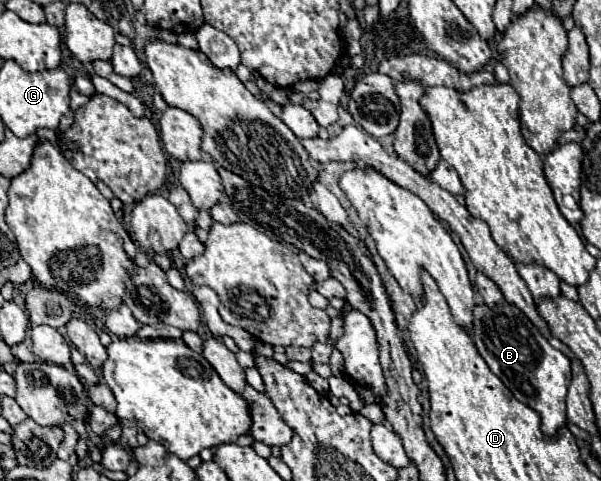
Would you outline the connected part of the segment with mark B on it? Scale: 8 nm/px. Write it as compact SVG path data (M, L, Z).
M505 300L501 306L477 304L473 308L471 336L491 372L501 378L517 400L539 412L543 434L553 436L559 426L567 422L565 396L571 378L571 360L561 350L553 348L537 326L517 310L517 306Z

